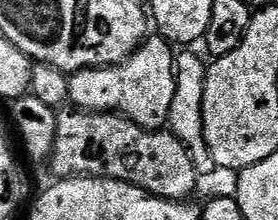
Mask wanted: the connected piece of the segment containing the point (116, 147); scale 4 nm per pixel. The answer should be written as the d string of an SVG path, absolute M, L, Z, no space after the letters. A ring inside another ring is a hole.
M69 110L58 115L57 138L53 144L51 163L53 163L54 177L57 178L79 176L79 168L83 168L85 176L105 176L108 180L122 180L139 186L143 191L150 192L152 196L162 196L164 200L188 201L192 197L189 195L196 190L199 183L199 177L193 165L193 155L189 153L179 137L168 130L148 132L127 117L111 112Z

